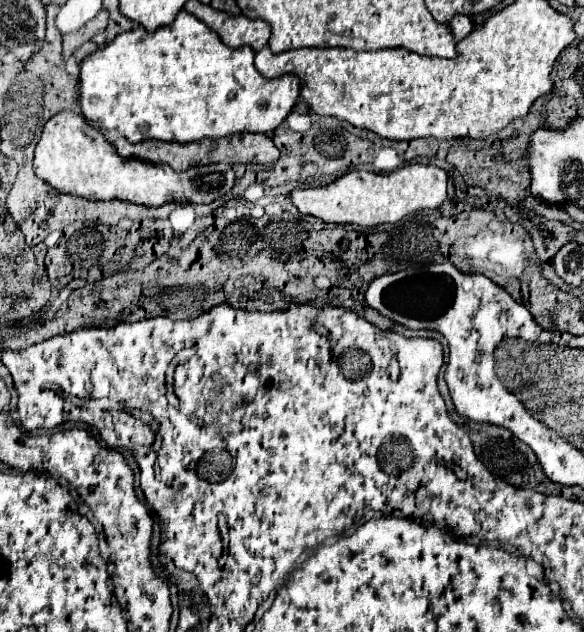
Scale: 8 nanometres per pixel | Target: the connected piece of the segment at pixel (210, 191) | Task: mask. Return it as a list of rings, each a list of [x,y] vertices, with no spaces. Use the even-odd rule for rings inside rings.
[[[60,112],[46,122],[34,152],[34,172],[40,180],[46,180],[52,188],[64,194],[88,200],[124,200],[148,208],[166,204],[166,196],[170,202],[188,200],[192,204],[210,204],[228,196],[236,182],[236,174],[228,164],[196,166],[176,174],[168,166],[154,166],[134,158],[124,160],[118,156],[114,144],[110,144],[100,130],[92,128],[76,112]]]

